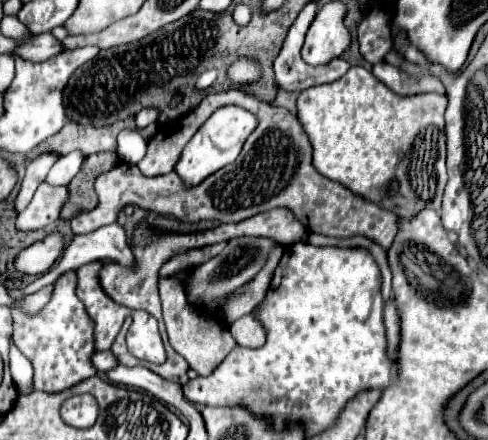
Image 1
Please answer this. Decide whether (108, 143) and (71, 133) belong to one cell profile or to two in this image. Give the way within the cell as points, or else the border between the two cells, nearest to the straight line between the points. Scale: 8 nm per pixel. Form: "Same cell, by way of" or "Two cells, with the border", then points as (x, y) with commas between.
Same cell, by way of (103, 146)

